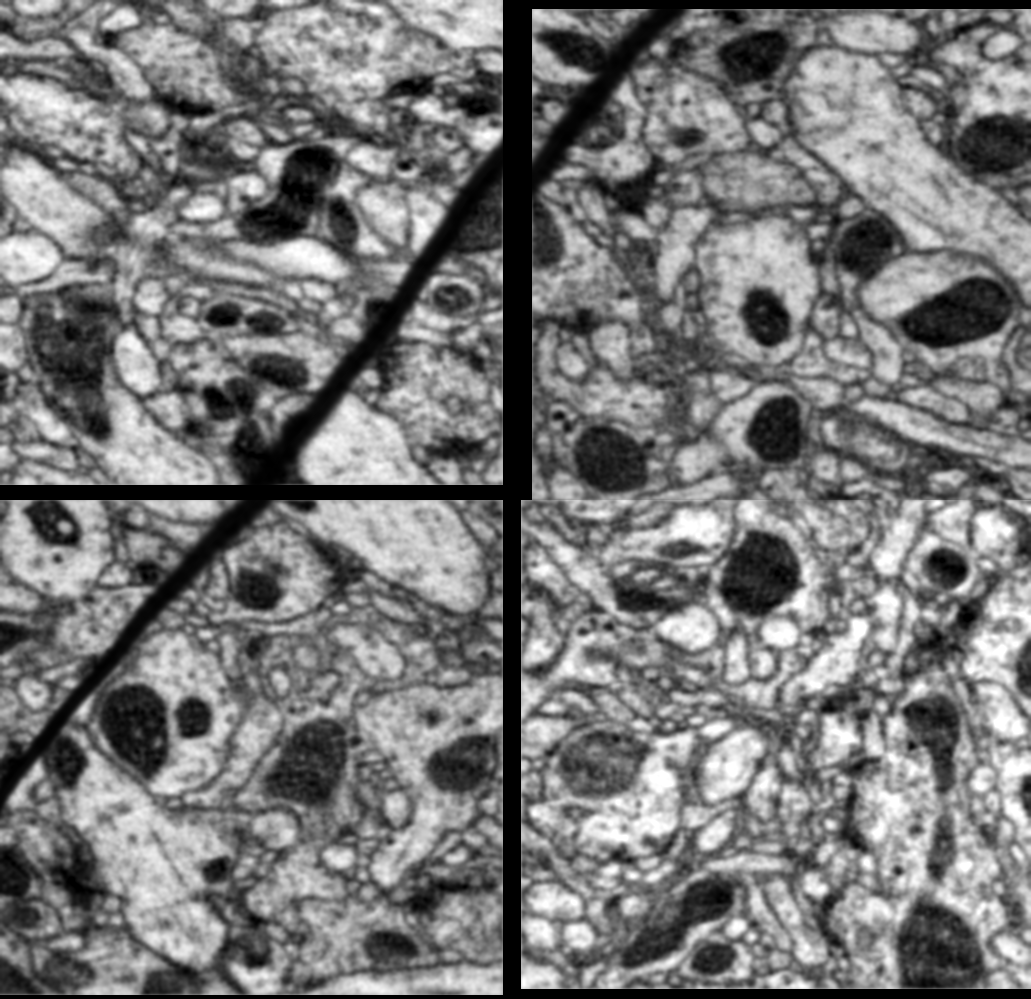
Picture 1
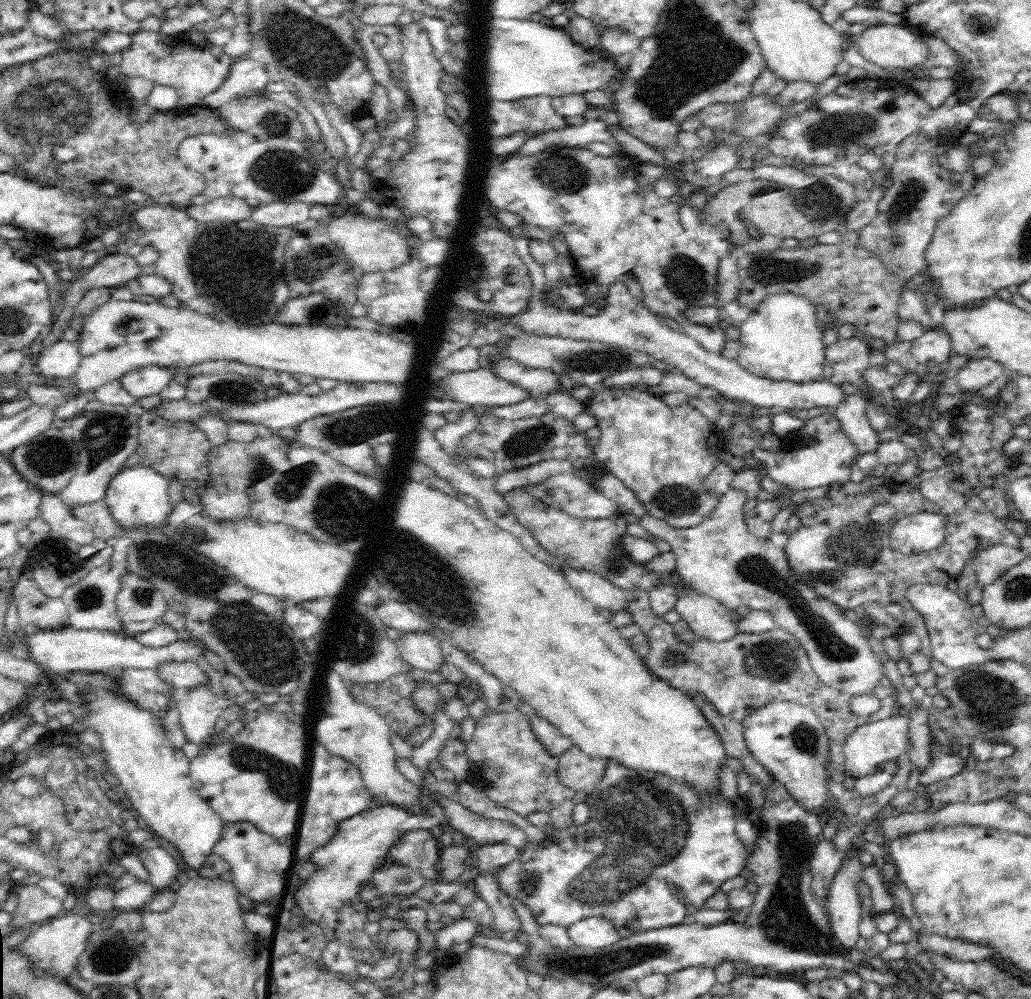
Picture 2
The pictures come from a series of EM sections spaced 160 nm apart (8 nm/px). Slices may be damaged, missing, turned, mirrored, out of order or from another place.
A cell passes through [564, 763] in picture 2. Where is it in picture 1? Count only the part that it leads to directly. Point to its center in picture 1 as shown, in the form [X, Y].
[533, 739]

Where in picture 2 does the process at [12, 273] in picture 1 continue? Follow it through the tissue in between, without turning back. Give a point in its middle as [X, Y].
[59, 359]

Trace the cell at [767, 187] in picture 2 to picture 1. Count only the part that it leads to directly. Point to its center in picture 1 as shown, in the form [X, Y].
[743, 182]

